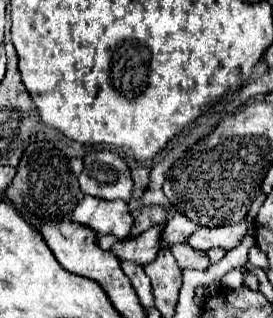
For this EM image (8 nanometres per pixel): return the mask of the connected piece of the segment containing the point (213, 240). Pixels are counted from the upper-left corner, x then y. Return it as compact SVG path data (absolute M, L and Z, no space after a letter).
M246 218L240 224L232 226L218 226L218 228L198 228L190 238L188 244L196 250L210 250L210 248L224 248L232 250L236 244L244 240L244 236L252 230L252 222Z

